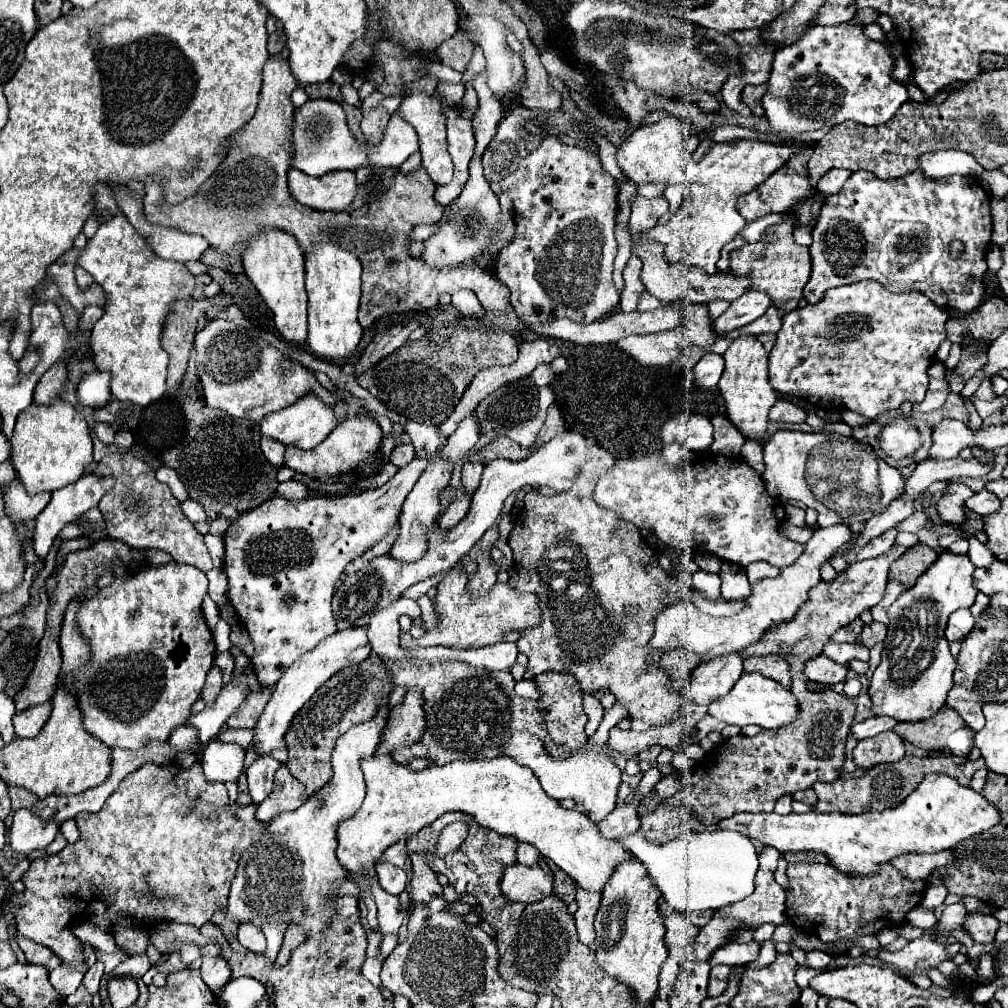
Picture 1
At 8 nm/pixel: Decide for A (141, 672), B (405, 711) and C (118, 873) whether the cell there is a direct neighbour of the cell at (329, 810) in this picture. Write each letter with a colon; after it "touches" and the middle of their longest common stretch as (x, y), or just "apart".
A: apart
B: touches (382, 732)
C: touches (239, 861)

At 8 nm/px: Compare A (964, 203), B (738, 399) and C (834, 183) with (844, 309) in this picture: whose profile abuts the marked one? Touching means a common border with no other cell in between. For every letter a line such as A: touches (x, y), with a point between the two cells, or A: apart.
A: touches (885, 288)
B: touches (768, 375)
C: apart

